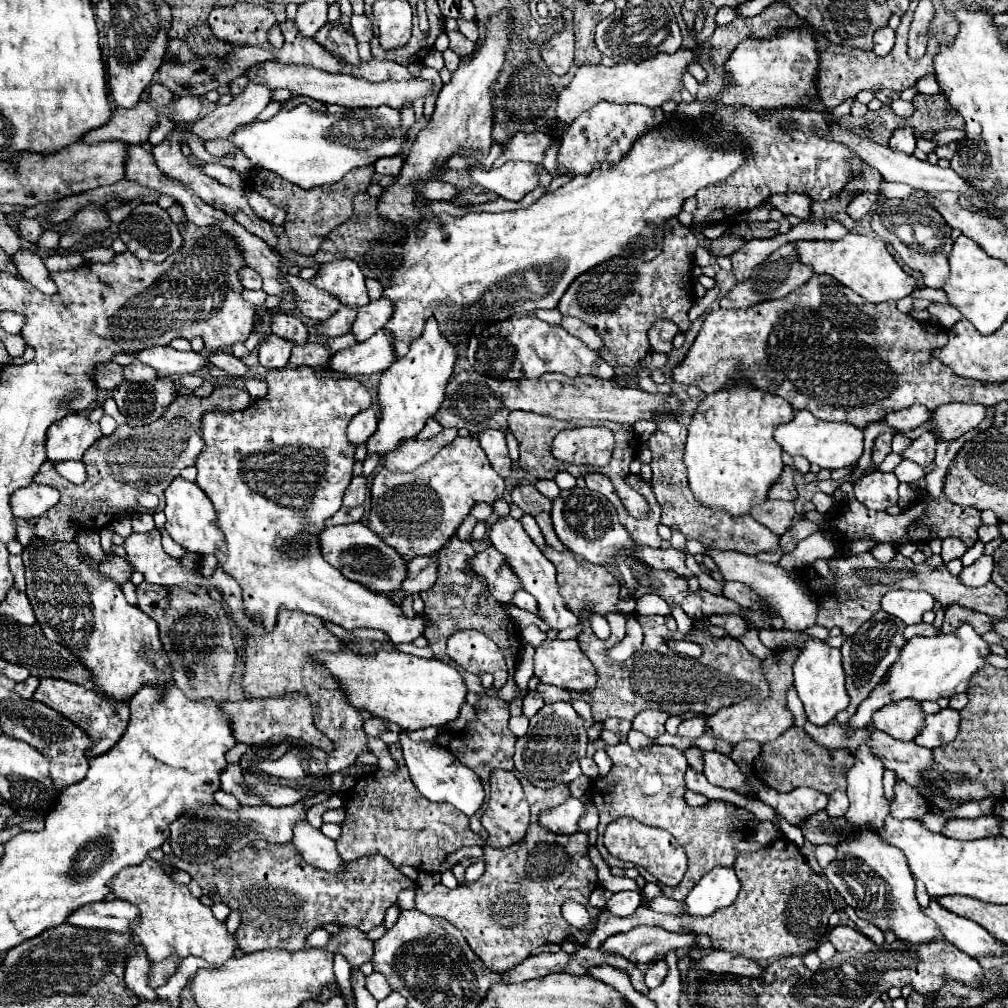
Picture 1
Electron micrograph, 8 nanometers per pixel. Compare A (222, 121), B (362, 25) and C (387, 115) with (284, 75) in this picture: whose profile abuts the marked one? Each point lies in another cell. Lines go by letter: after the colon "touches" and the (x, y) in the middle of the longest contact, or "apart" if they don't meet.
A: touches (260, 84)
B: apart
C: touches (375, 107)

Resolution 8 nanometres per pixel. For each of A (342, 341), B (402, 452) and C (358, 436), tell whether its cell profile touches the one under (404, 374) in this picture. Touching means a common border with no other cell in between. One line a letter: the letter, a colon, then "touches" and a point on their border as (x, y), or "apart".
A: apart
B: touches (398, 444)
C: touches (374, 431)

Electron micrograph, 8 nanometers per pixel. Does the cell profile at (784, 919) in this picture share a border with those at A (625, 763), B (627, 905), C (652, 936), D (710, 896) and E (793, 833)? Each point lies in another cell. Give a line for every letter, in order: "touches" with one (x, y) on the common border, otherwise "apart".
A: touches (735, 860)
B: touches (626, 915)
C: touches (642, 925)
D: touches (722, 907)
E: touches (791, 842)

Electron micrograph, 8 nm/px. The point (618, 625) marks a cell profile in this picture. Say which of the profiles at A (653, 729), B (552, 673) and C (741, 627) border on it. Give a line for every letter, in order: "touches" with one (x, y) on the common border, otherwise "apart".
A: touches (651, 708)
B: touches (592, 666)
C: touches (732, 637)

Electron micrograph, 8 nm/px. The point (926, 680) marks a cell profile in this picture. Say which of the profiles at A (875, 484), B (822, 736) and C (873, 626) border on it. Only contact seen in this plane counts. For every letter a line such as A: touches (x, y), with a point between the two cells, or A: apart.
A: apart
B: touches (853, 731)
C: touches (879, 682)

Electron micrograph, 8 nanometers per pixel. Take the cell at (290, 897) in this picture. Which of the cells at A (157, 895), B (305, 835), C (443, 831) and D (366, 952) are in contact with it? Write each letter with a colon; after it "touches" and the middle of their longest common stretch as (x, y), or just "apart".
A: touches (237, 941)
B: touches (316, 867)
C: touches (375, 854)
D: touches (355, 927)

